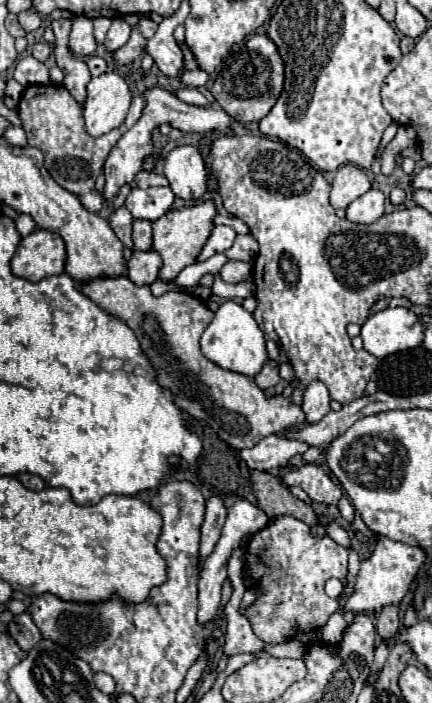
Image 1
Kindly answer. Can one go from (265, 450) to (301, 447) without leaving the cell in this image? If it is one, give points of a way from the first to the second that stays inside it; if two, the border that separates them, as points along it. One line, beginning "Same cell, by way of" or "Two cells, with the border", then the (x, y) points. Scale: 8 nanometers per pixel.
Same cell, by way of (283, 451)

